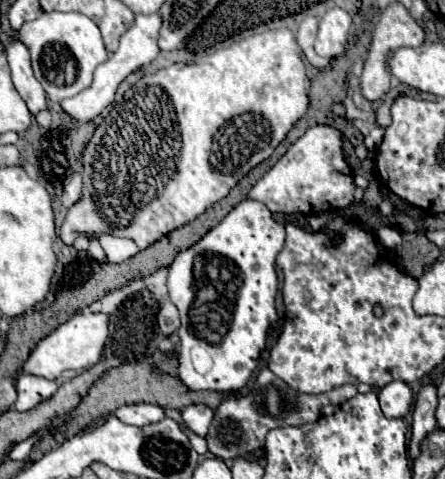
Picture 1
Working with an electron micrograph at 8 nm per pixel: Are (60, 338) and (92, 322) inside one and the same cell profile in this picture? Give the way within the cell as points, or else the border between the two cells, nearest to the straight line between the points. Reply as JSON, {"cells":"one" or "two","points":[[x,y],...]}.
{"cells":"one","points":[[70,333]]}

